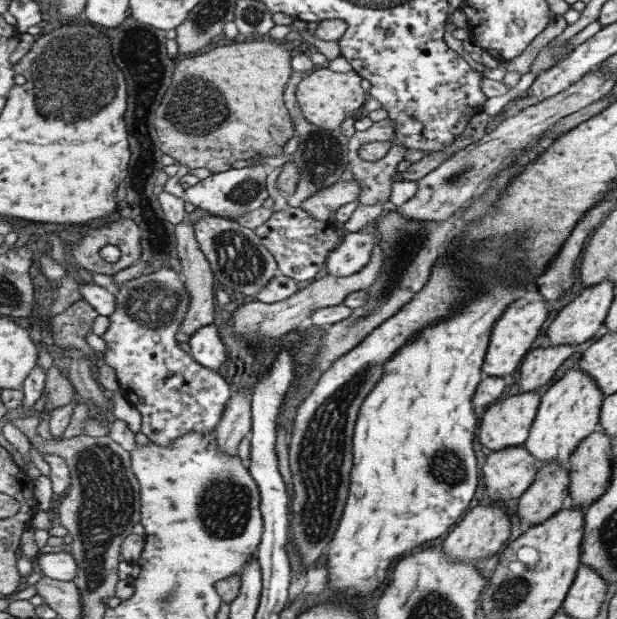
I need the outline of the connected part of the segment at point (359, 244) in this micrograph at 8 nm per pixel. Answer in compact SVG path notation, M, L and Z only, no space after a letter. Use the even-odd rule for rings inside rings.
M368 227L358 230L356 233L344 232L341 234L341 241L336 248L332 249L325 261L327 275L346 277L360 271L370 260L375 245L375 235L373 235L373 230Z

